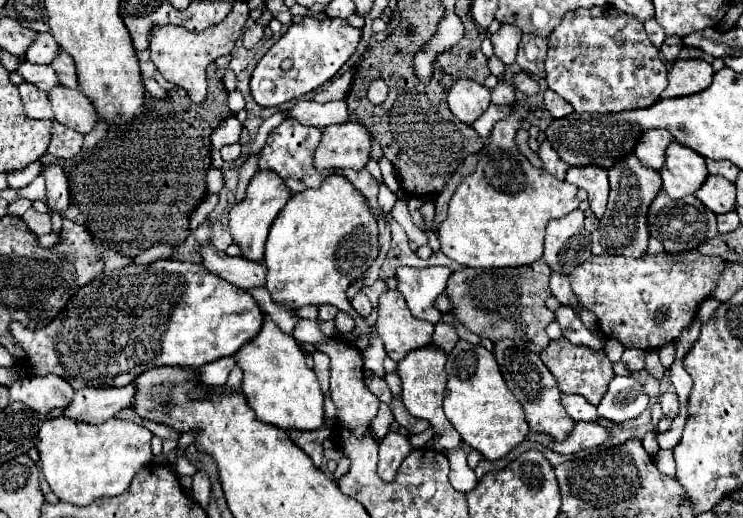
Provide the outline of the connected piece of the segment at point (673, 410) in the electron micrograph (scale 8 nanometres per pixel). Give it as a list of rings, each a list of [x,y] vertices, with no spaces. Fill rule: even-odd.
[[[666,392],[660,396],[660,406],[662,406],[662,412],[664,416],[668,418],[674,418],[678,414],[678,396],[672,394],[672,392]]]

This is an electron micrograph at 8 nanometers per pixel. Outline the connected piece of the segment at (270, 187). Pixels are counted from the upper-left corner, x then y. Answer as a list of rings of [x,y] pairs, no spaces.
[[[256,172],[246,188],[246,196],[242,202],[238,202],[230,214],[228,214],[228,230],[234,240],[234,244],[240,248],[240,256],[248,258],[252,262],[262,262],[264,256],[264,242],[270,230],[270,224],[274,222],[274,216],[284,208],[292,192],[284,186],[280,176],[274,176],[274,172]]]

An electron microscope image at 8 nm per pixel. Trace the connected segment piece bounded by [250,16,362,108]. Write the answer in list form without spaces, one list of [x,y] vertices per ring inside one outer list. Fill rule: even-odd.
[[[304,16],[302,22],[290,26],[290,30],[262,56],[262,60],[254,68],[250,80],[250,90],[254,100],[266,108],[280,106],[284,102],[300,98],[306,92],[320,88],[354,54],[360,38],[362,38],[362,30],[350,26],[342,18],[316,20]]]

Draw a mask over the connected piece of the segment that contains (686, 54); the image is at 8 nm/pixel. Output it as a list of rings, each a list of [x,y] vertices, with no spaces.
[[[684,46],[682,50],[680,50],[680,56],[678,56],[680,60],[688,60],[688,58],[700,58],[700,60],[704,60],[704,62],[710,62],[712,64],[712,56],[710,54],[706,54],[706,52],[702,52],[702,50],[698,50],[698,48],[688,48],[688,46]]]

